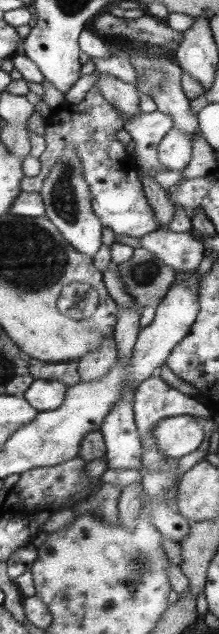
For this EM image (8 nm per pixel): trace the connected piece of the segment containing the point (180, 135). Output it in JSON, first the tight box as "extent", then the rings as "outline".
{"extent":[157,126,191,171],"outline":[[[171,126],[157,146],[160,164],[165,170],[182,171],[190,160],[191,144],[189,136],[184,131]]]}

